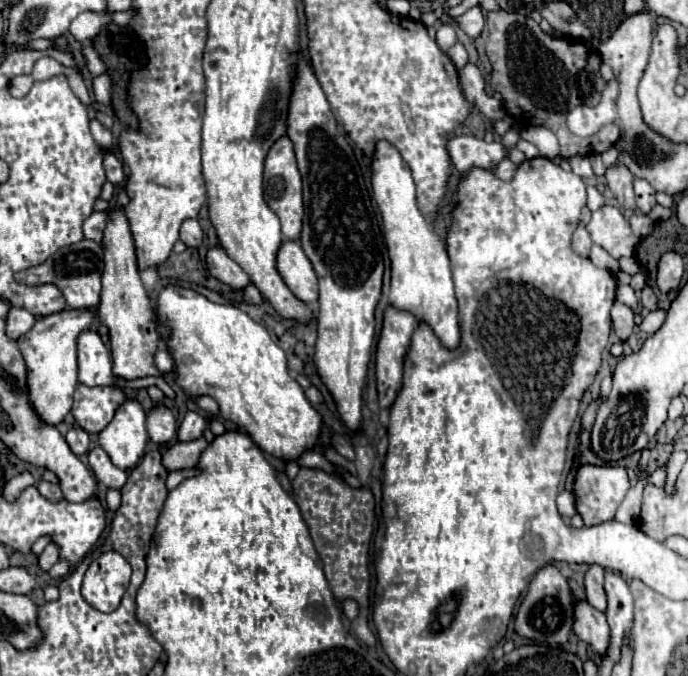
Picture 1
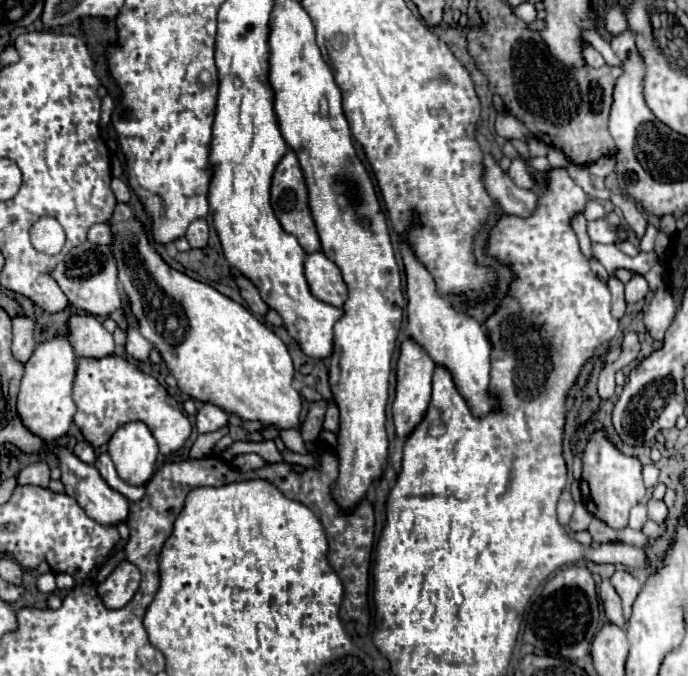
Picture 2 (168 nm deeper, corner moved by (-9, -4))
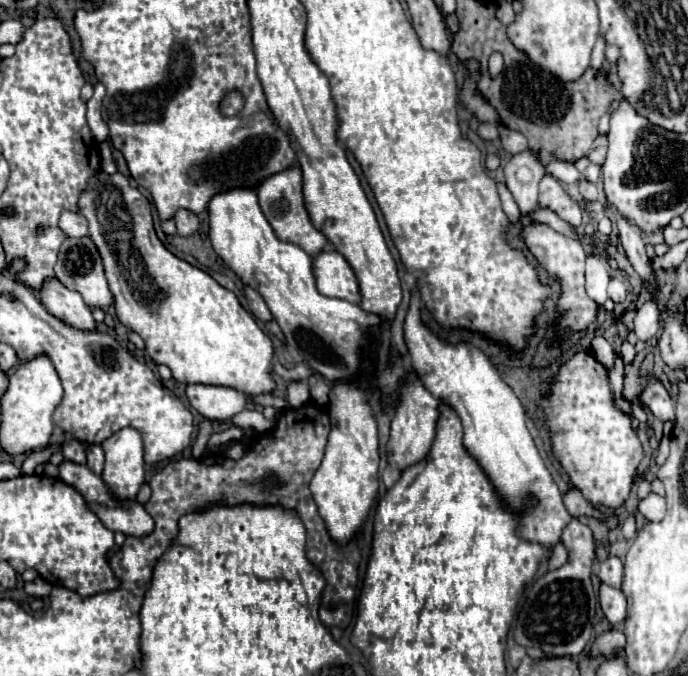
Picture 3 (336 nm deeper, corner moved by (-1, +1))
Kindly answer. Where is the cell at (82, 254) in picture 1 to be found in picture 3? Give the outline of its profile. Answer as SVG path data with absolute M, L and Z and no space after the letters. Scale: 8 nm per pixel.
M84 236L84 238L66 238L60 252L58 252L58 262L56 262L56 278L70 290L76 290L82 294L84 302L90 308L106 308L114 302L110 290L108 290L108 282L104 276L104 266L102 266L102 258L94 246L94 242Z

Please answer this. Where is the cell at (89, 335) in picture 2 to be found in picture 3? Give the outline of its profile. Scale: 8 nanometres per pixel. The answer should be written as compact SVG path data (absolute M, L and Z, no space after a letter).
M48 278L42 284L42 290L38 292L42 304L48 308L50 314L64 320L70 326L76 326L80 330L94 330L96 322L92 318L90 306L84 304L82 296L78 292L72 292L60 284L56 278Z

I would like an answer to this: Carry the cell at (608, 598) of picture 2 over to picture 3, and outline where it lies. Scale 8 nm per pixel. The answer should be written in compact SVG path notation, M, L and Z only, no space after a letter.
M602 584L600 586L600 604L602 604L606 620L612 626L618 626L618 624L624 622L624 618L626 618L626 598L624 598L622 590L612 588L608 584Z

